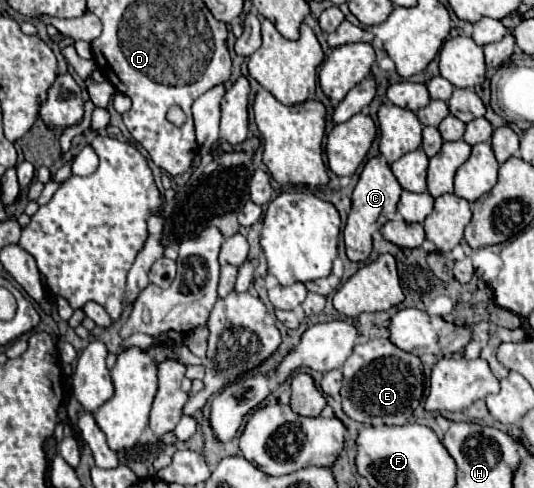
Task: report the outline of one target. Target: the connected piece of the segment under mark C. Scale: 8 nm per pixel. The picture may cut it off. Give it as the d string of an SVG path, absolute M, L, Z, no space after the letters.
M373 157L365 163L359 183L353 191L353 207L343 231L343 239L345 239L345 249L347 249L347 257L355 263L367 261L371 255L371 235L381 229L383 223L391 221L397 213L397 204L401 196L401 185L397 181L391 167L387 165L387 161L383 161L381 157Z

